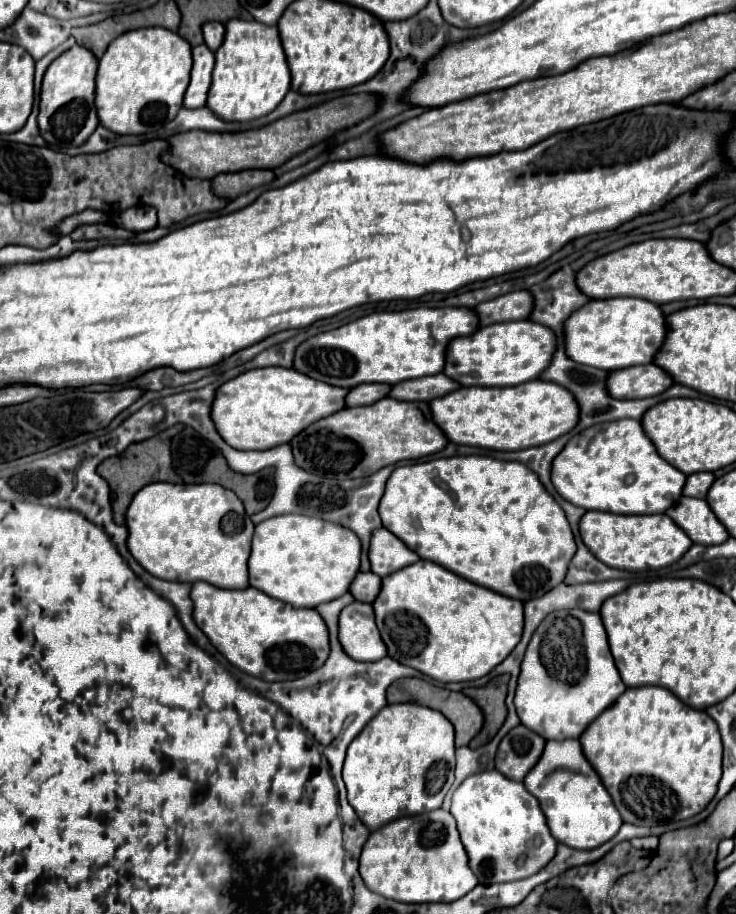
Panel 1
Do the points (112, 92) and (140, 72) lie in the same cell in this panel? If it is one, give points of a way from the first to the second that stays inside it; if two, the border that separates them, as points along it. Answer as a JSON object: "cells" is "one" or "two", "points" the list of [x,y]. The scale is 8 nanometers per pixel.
{"cells":"one","points":[[125,81]]}

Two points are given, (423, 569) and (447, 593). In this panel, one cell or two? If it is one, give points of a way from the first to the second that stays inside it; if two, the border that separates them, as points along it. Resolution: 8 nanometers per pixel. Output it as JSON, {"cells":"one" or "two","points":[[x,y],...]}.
{"cells":"one","points":[[432,577]]}

